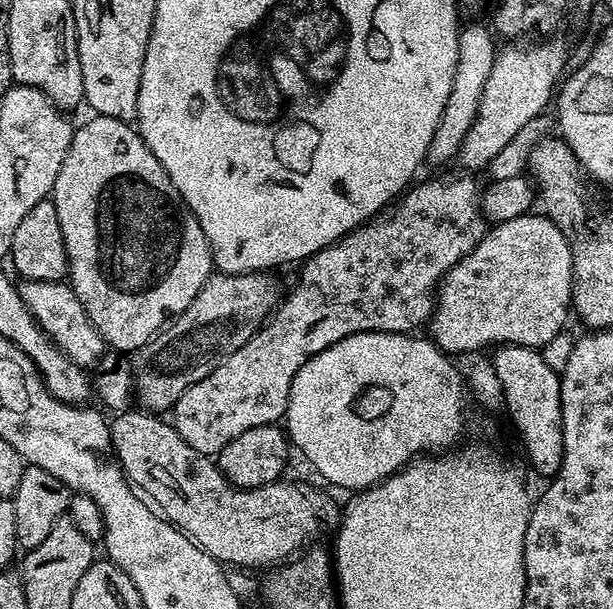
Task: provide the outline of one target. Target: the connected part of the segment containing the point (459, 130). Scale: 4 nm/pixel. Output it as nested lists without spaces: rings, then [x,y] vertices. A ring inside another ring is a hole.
[[[469,26],[461,30],[455,84],[451,84],[451,96],[447,96],[447,108],[443,108],[439,128],[429,145],[428,165],[441,166],[444,162],[449,161],[452,163],[475,120],[475,112],[479,108],[479,100],[483,96],[483,84],[487,84],[491,64],[496,60],[499,49],[498,43],[493,43],[494,35],[491,33],[490,27],[485,26]]]

